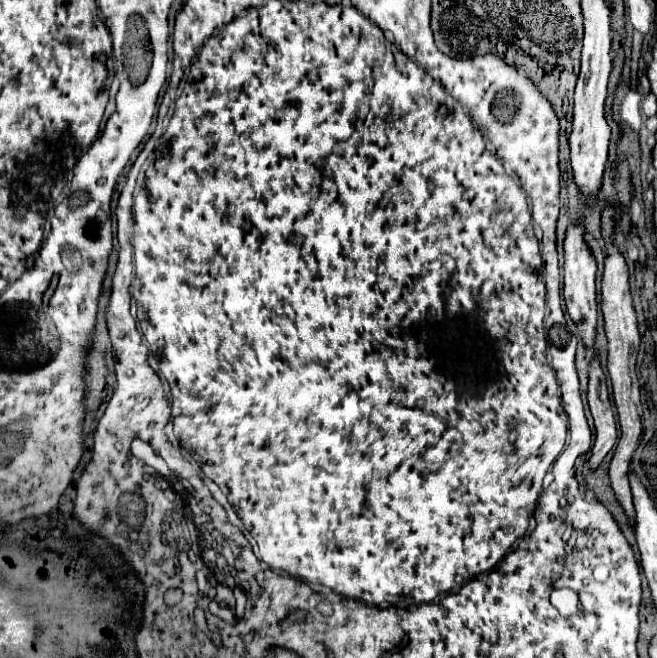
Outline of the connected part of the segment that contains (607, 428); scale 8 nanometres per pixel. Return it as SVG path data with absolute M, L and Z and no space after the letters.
M596 358L590 362L590 382L588 382L588 406L594 418L596 438L588 456L588 468L596 470L602 462L602 458L610 452L610 448L616 444L616 422L612 414L612 404L608 400L608 388L606 388L606 376L596 362Z

